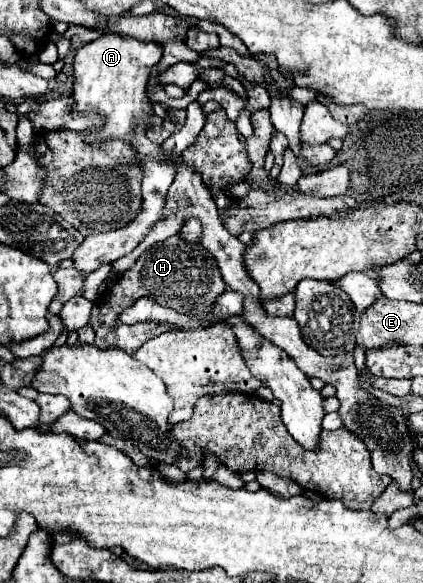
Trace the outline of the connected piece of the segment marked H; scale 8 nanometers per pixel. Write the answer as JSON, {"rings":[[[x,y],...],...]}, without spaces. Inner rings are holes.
{"rings":[[[179,235],[169,237],[163,243],[155,243],[149,251],[137,257],[131,269],[127,269],[121,279],[115,281],[115,285],[109,289],[109,293],[103,293],[91,313],[89,325],[95,329],[95,345],[99,349],[117,347],[127,353],[137,351],[143,343],[149,339],[161,335],[163,331],[173,331],[175,327],[165,327],[165,323],[135,323],[125,325],[119,321],[119,315],[123,309],[131,307],[137,299],[153,295],[157,303],[169,309],[185,311],[185,315],[205,315],[209,307],[213,307],[213,299],[217,299],[219,291],[225,291],[225,281],[221,279],[221,273],[217,271],[217,263],[213,263],[213,255],[205,251],[203,247],[197,247],[197,243],[185,243]]]}

